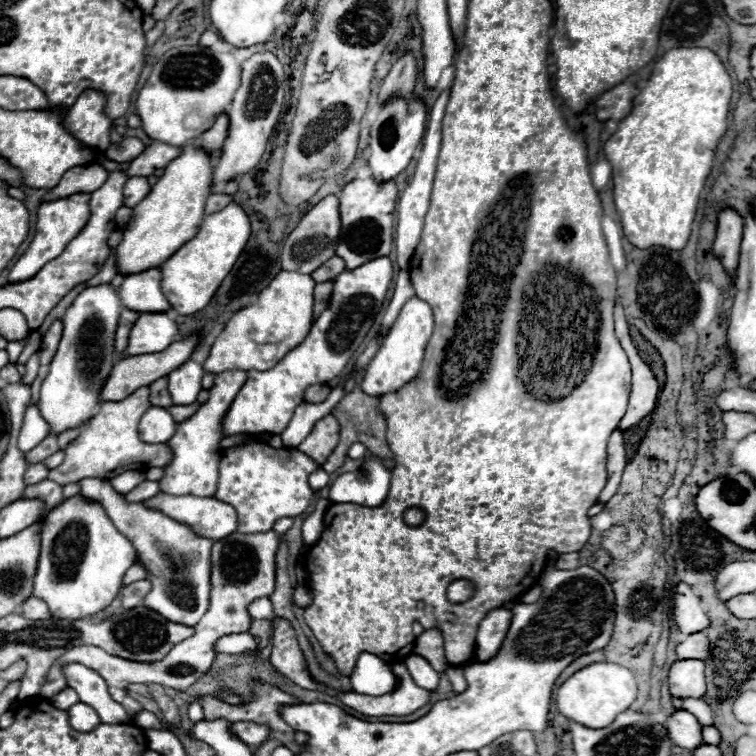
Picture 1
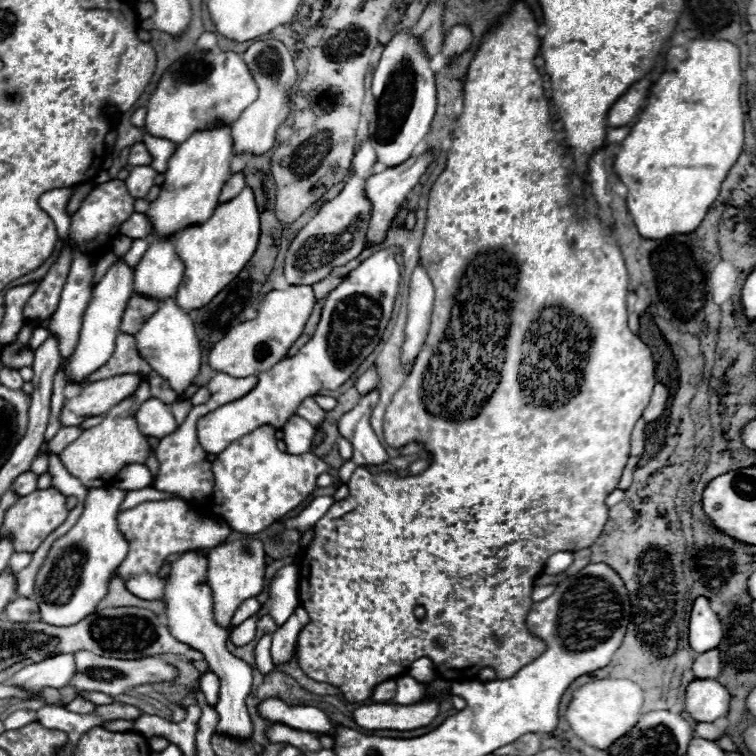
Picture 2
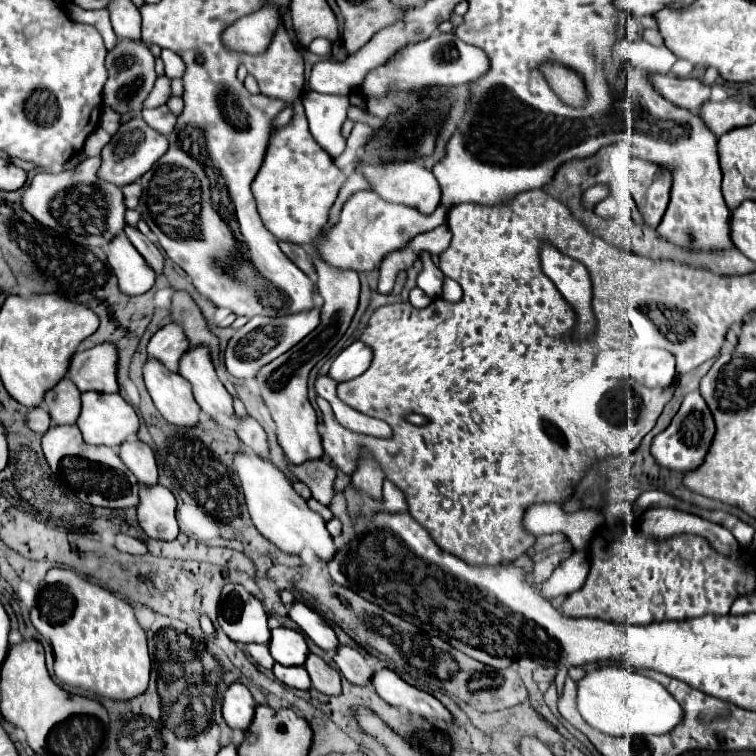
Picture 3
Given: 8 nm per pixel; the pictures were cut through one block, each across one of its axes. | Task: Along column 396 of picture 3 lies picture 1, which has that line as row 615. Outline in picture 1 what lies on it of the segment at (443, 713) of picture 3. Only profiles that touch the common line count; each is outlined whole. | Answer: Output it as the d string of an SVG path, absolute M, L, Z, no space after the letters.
M678 584L676 586L676 596L674 596L674 620L678 628L690 636L700 630L706 630L710 626L710 620L706 612L700 606L698 596L692 592L688 584Z

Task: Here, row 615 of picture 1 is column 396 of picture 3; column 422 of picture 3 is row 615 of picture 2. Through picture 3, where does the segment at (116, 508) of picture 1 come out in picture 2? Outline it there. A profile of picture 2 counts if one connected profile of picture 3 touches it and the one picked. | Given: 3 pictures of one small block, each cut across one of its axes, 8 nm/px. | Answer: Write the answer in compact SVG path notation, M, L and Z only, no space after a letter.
M186 552L182 558L172 562L172 572L166 584L166 620L172 636L176 640L202 652L210 670L220 678L220 692L216 702L216 712L220 716L216 732L228 732L238 740L248 740L252 736L252 720L246 708L246 696L252 690L252 670L246 662L238 660L226 650L228 632L216 624L212 614L212 590L208 586L208 562L194 562L196 552Z

